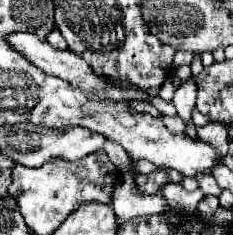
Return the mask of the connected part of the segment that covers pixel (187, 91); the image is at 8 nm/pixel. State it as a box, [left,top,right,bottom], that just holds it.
[173,80,199,138]

